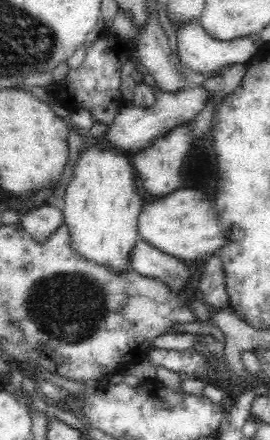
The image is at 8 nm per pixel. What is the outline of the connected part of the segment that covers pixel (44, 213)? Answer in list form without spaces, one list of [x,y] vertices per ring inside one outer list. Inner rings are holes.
[[[46,203],[32,208],[28,213],[19,215],[22,227],[30,232],[30,236],[38,242],[45,242],[64,221],[61,206],[56,203]]]

